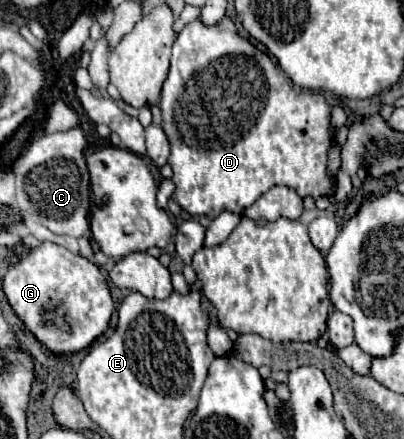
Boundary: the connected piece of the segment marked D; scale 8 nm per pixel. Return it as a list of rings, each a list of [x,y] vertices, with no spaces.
[[[197,18],[197,20],[193,20],[193,22],[189,22],[179,34],[177,34],[177,40],[175,40],[175,44],[173,44],[173,56],[171,56],[171,70],[169,70],[169,76],[167,76],[167,80],[165,80],[165,84],[163,84],[163,92],[161,92],[161,102],[159,102],[159,108],[161,108],[161,112],[163,112],[163,130],[165,130],[165,134],[167,134],[167,138],[169,138],[169,144],[171,144],[171,148],[175,150],[175,152],[181,152],[181,148],[183,148],[183,144],[185,146],[189,146],[191,148],[191,164],[173,164],[173,162],[177,162],[177,156],[175,156],[175,160],[171,160],[171,168],[173,168],[173,184],[175,184],[175,194],[173,194],[173,200],[175,202],[179,202],[179,206],[183,208],[183,210],[187,210],[189,214],[193,214],[193,216],[209,216],[209,218],[217,218],[221,212],[233,212],[233,214],[239,214],[245,206],[251,206],[259,196],[263,196],[265,192],[269,192],[273,186],[287,186],[287,188],[293,188],[301,198],[305,198],[305,196],[309,196],[309,198],[313,198],[313,200],[317,200],[319,196],[331,196],[333,192],[335,192],[335,178],[331,178],[329,176],[329,172],[327,172],[327,166],[329,166],[329,150],[331,148],[335,148],[337,146],[337,140],[335,140],[335,132],[333,132],[333,128],[331,128],[331,104],[325,100],[325,96],[321,94],[321,92],[311,92],[311,90],[301,90],[301,88],[297,88],[297,86],[293,86],[291,84],[291,80],[287,78],[287,74],[265,54],[265,52],[261,52],[259,48],[255,48],[247,38],[243,38],[243,36],[239,36],[239,32],[237,32],[237,28],[235,28],[235,22],[231,20],[231,18],[223,18],[221,22],[217,22],[217,24],[213,24],[213,26],[207,26],[207,24],[203,24],[201,22],[201,18]]]

